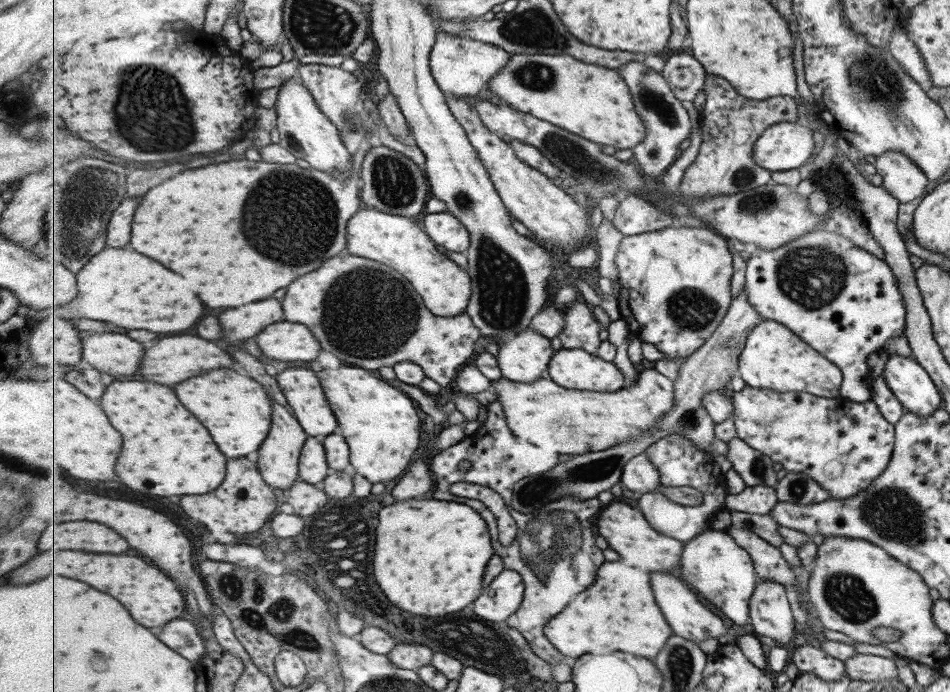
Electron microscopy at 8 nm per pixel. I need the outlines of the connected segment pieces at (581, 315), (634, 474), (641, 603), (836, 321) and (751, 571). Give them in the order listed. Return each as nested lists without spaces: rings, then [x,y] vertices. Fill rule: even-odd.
[[[575,302],[564,311],[565,328],[559,338],[563,348],[582,348],[587,352],[596,353],[601,346],[599,332],[603,324],[593,316],[592,307],[585,302]]]
[[[646,452],[625,465],[621,481],[636,497],[654,491],[661,484],[659,469]]]
[[[605,561],[599,568],[599,576],[589,590],[581,592],[575,598],[575,604],[563,612],[563,616],[555,616],[546,626],[546,635],[565,656],[579,658],[583,654],[611,654],[621,650],[621,644],[631,642],[631,652],[643,658],[655,658],[659,650],[665,646],[669,636],[673,634],[667,624],[661,608],[655,602],[655,596],[649,588],[649,578],[621,562]]]
[[[817,230],[776,250],[757,248],[748,260],[746,290],[751,305],[764,320],[773,319],[787,325],[811,348],[822,353],[827,361],[838,366],[842,372],[840,392],[844,399],[855,402],[871,400],[873,379],[865,365],[867,356],[882,349],[888,338],[898,336],[900,342],[905,339],[904,318],[907,313],[903,297],[891,269],[883,260],[838,233]]]
[[[711,529],[684,543],[679,575],[701,594],[704,602],[717,607],[734,624],[745,626],[751,623],[750,600],[761,578],[750,552],[729,532]]]

